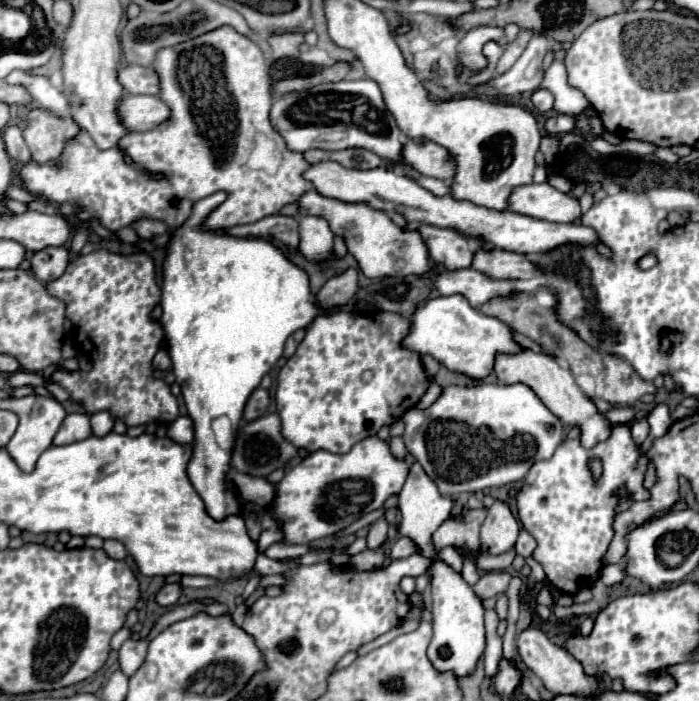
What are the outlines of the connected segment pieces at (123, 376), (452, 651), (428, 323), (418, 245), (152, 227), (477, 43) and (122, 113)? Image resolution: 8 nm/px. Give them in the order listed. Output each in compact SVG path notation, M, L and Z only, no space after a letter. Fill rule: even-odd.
M96 250L86 256L78 256L72 260L66 268L66 272L58 278L46 284L46 290L50 296L62 300L66 304L66 318L76 328L76 346L80 354L86 354L92 362L92 368L88 372L82 370L54 370L50 380L58 382L68 394L70 400L80 404L88 414L94 412L110 412L110 416L116 420L120 418L126 426L140 426L140 424L170 424L178 418L178 402L170 392L170 386L154 376L152 358L162 348L164 342L164 330L158 320L154 320L150 314L160 304L160 288L156 284L154 274L154 260L146 252L134 252L134 254L114 254L106 250Z
M436 560L432 562L432 640L428 644L428 660L438 672L452 672L456 678L464 678L474 674L476 664L486 648L486 632L484 632L484 608L482 600L474 594L474 590L462 580L458 572L454 572L448 564Z
M460 294L440 296L418 306L412 314L410 330L402 340L402 346L406 350L414 350L420 356L430 354L448 370L466 374L476 380L492 372L492 356L496 356L496 352L512 352L512 348L520 348L512 340L512 330L502 320L484 316Z
M316 190L304 192L296 204L298 204L296 218L314 214L314 216L322 216L328 220L332 232L346 240L348 252L358 260L360 270L368 278L408 276L408 274L420 276L420 272L424 272L424 268L428 268L428 248L424 248L424 240L420 240L420 234L416 230L406 232L406 230L398 228L388 218L386 212L374 210L368 204L348 204L342 200L326 198L322 194L318 194ZM398 262L402 262L400 268L398 268Z
M138 220L132 228L136 228L138 236L144 240L152 240L152 238L166 232L166 224L158 222L158 220Z
M476 26L464 32L456 46L456 62L472 72L480 72L488 66L486 56L482 54L482 48L488 40L494 40L498 44L504 42L504 28L498 26Z
M124 92L118 102L118 118L124 128L146 132L160 124L160 120L168 118L168 108L158 96L144 96L144 94L128 94Z

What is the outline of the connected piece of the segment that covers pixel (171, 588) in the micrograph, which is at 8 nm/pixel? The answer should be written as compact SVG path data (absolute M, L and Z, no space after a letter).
M166 584L158 594L156 594L156 602L160 606L174 606L178 602L182 594L182 584Z

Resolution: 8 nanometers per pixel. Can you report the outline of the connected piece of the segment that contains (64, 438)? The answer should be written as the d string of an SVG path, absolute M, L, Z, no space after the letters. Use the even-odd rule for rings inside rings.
M76 412L76 414L68 414L58 430L58 434L54 436L54 444L62 446L62 444L72 444L78 440L84 440L92 434L90 430L90 416Z

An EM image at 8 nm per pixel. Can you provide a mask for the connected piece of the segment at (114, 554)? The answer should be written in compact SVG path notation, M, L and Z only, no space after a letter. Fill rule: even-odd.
M106 540L104 542L104 552L108 554L108 558L114 558L114 560L124 560L126 558L126 548L118 540Z

